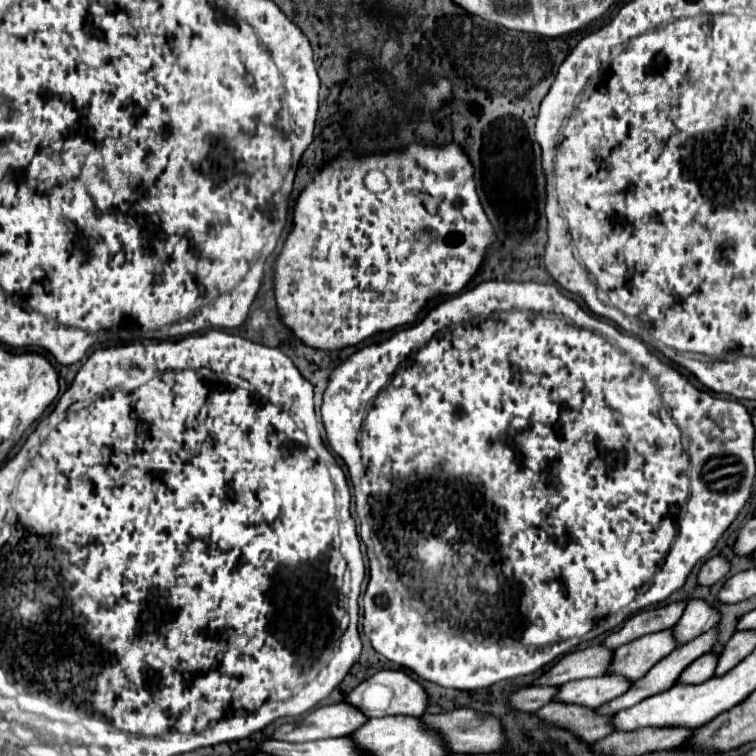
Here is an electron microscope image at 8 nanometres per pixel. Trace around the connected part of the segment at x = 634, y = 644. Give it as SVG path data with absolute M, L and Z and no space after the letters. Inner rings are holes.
M673 629L643 635L615 649L613 667L609 669L609 673L617 671L627 679L639 679L673 649L677 649L677 639L673 639Z

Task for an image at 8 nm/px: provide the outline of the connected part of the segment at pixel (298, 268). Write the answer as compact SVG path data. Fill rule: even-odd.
M415 143L403 153L369 155L363 159L345 153L315 175L313 183L309 183L297 199L293 231L273 263L275 301L283 323L291 327L305 345L329 351L343 349L379 331L413 323L421 307L439 293L459 293L481 267L491 241L493 229L475 191L473 167L457 145L425 147ZM371 169L383 171L391 189L377 195L371 193L363 183ZM421 193L429 197L437 195L435 211L429 213Z

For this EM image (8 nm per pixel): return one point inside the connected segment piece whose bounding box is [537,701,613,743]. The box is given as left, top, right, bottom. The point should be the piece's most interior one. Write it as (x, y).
(585, 722)

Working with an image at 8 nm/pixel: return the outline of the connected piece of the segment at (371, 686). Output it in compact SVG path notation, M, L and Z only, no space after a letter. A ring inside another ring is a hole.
M379 671L367 681L363 681L357 689L353 689L347 697L347 703L355 705L367 717L387 717L387 715L413 715L421 717L429 707L429 693L421 683L411 679L403 671Z

